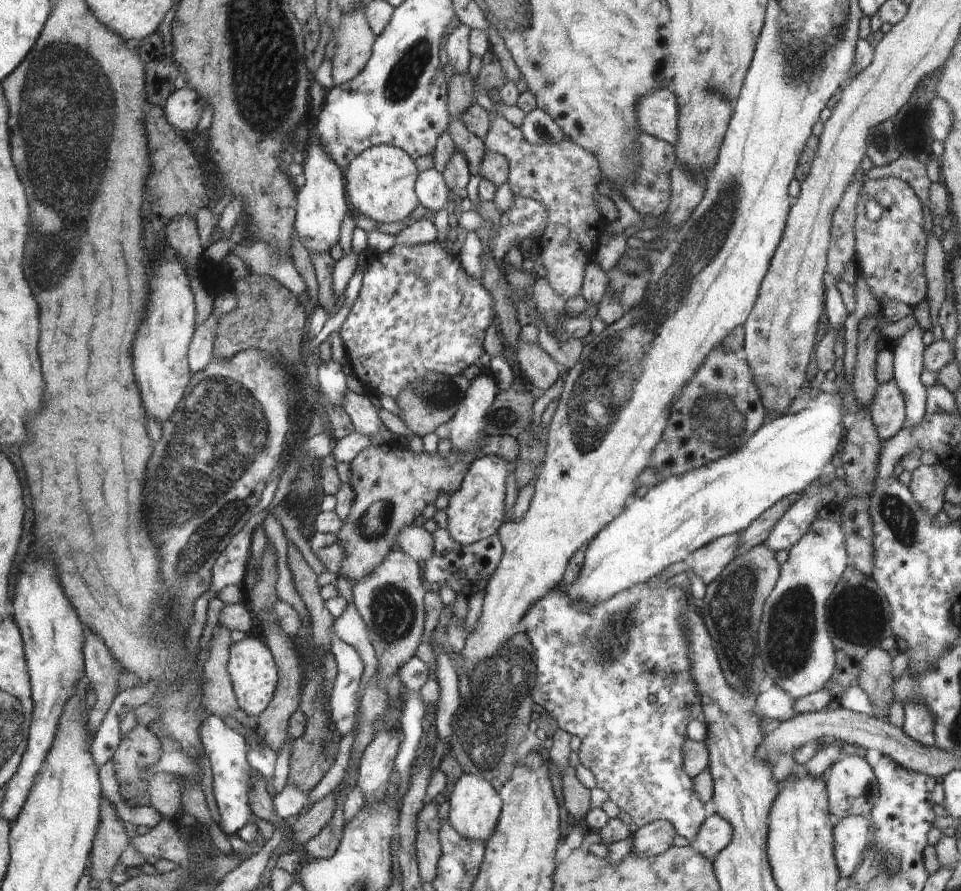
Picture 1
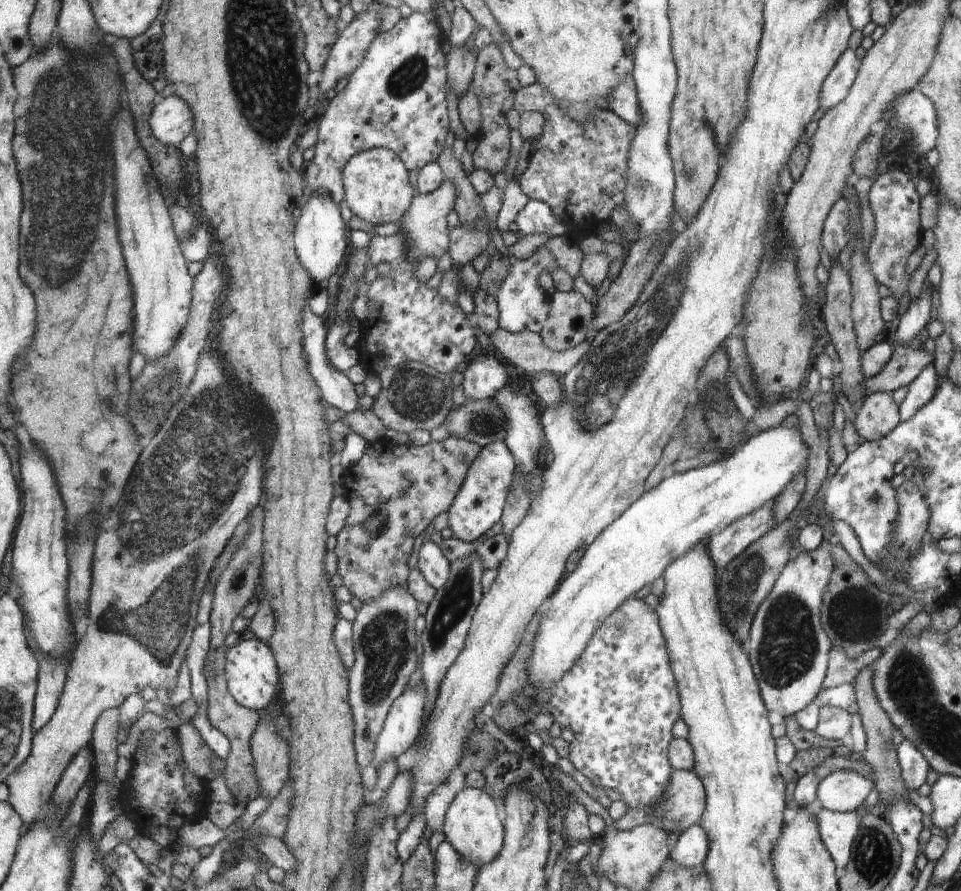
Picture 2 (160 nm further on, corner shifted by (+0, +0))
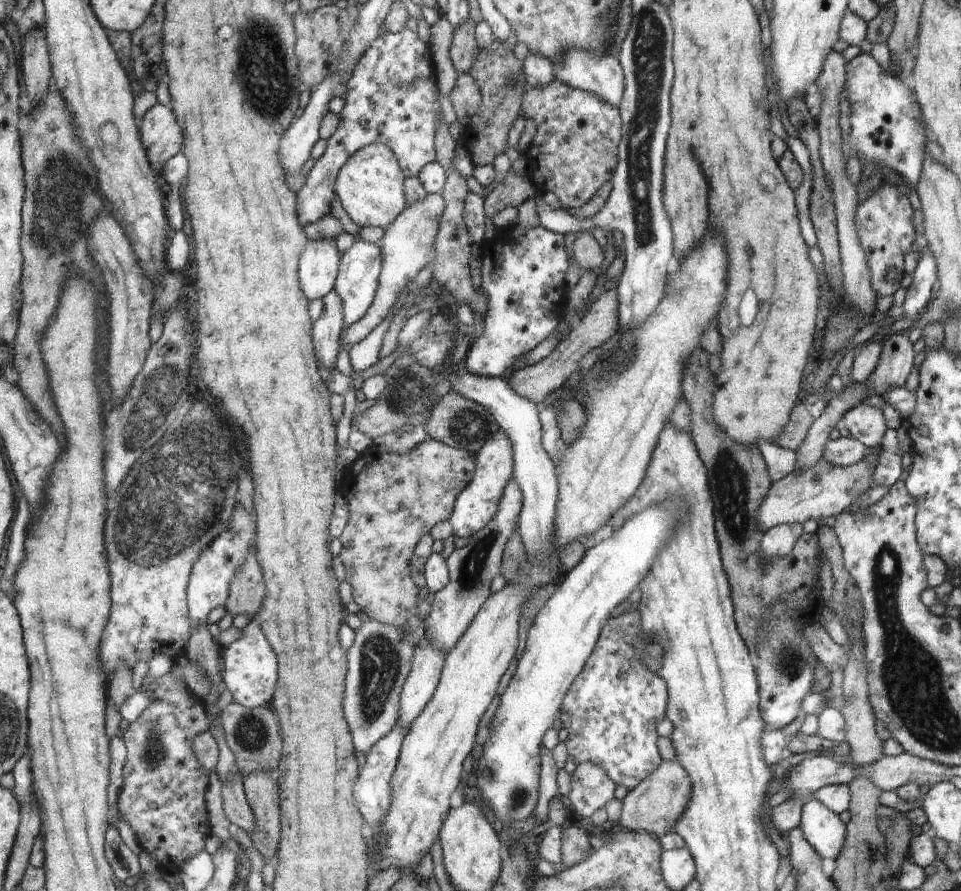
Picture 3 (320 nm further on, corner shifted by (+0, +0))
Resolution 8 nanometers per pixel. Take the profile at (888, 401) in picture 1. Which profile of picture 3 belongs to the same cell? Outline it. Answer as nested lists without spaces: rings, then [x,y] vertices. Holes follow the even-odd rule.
[[[860,402],[851,406],[842,415],[841,420],[850,432],[850,436],[864,443],[868,449],[880,445],[882,436],[887,430],[882,410]]]

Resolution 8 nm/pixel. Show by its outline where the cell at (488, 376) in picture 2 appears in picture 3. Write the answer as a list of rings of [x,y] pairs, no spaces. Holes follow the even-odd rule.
[[[518,218],[517,221],[508,226],[507,228],[496,228],[495,235],[489,239],[484,238],[482,243],[479,244],[479,256],[481,260],[481,290],[486,295],[487,298],[487,307],[485,310],[485,315],[483,316],[482,321],[482,330],[481,333],[477,336],[476,341],[469,347],[466,359],[464,360],[464,365],[466,365],[467,371],[471,373],[482,375],[485,377],[502,377],[506,368],[511,364],[514,364],[515,358],[520,358],[520,356],[525,355],[527,352],[540,344],[543,340],[546,340],[550,337],[556,330],[558,324],[564,319],[566,314],[566,308],[568,308],[567,294],[570,292],[568,284],[564,279],[564,274],[568,270],[568,266],[572,263],[570,262],[570,256],[566,252],[566,246],[564,246],[564,237],[560,233],[555,233],[554,231],[548,230],[546,227],[543,227],[541,224],[532,227],[526,227],[520,225]]]

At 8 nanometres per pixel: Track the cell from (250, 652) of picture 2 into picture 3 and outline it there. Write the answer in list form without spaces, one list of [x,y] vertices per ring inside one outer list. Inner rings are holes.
[[[251,619],[244,630],[242,636],[224,648],[224,686],[232,693],[234,701],[245,707],[253,709],[254,707],[269,706],[277,688],[280,669],[278,658],[259,623]]]

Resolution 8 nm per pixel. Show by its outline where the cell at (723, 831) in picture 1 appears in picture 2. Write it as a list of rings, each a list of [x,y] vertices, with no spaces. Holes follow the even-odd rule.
[[[695,824],[680,832],[669,857],[683,867],[702,867],[708,854],[708,847],[707,832],[701,824]]]

